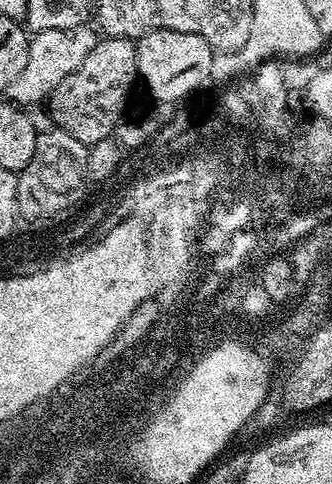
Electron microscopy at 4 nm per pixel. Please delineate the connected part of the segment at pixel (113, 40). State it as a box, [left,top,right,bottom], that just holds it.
[48,36,139,145]

